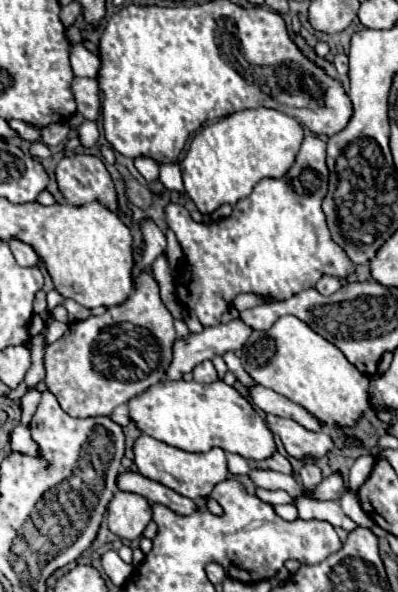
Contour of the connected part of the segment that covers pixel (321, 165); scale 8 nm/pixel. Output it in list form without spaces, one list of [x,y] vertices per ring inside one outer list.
[[[306,137],[290,171],[280,179],[262,179],[246,199],[234,205],[230,217],[202,225],[192,219],[184,205],[166,205],[166,223],[176,233],[186,257],[184,273],[180,273],[176,279],[176,295],[182,305],[198,315],[203,327],[218,325],[223,313],[229,308],[229,303],[232,303],[238,293],[254,293],[268,297],[270,303],[276,303],[294,297],[294,293],[314,287],[322,275],[350,279],[356,265],[350,261],[348,253],[338,243],[334,243],[326,225],[326,215],[322,211],[322,199],[328,193],[328,175],[330,171],[326,167],[326,143],[318,137]]]

